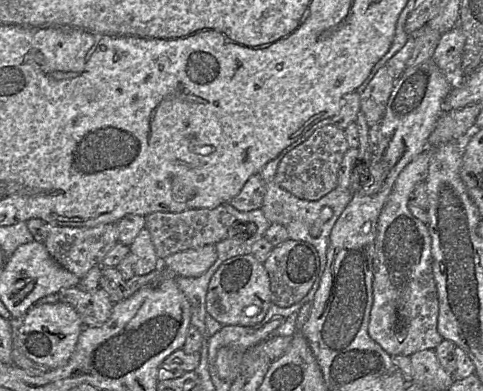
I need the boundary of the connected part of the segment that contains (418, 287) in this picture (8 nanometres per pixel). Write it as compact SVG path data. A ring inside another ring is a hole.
M426 148L401 171L378 217L373 259L373 305L368 334L391 356L410 356L422 350L435 350L444 340L437 330L439 303L432 272L428 224L414 217L408 207L414 188L417 184L425 182L428 176L432 148Z

